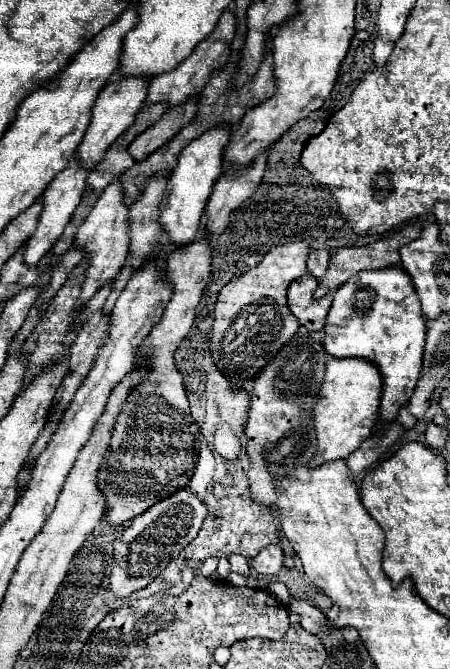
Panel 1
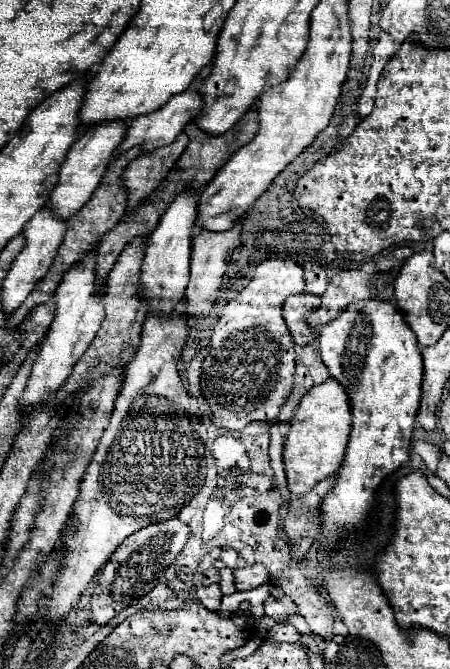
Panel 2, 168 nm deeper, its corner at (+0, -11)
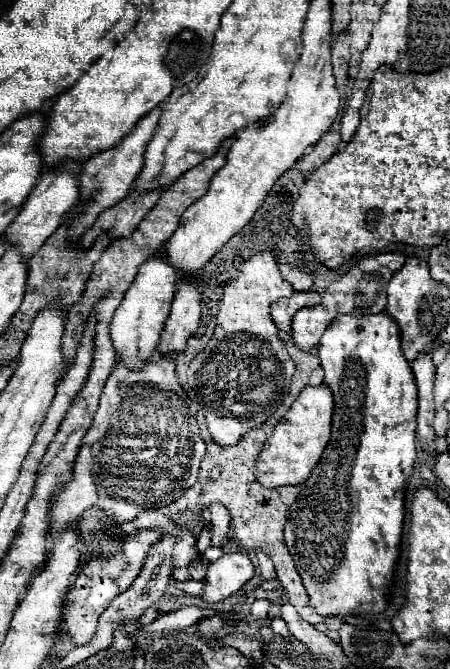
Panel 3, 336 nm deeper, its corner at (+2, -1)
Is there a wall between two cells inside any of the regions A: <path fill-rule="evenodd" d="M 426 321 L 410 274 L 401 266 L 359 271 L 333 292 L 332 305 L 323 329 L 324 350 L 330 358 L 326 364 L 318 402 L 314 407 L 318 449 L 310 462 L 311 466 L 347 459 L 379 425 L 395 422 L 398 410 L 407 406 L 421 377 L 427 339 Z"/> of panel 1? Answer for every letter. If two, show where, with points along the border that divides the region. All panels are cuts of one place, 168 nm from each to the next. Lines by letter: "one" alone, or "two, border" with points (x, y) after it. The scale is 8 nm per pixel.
A: two, border (330, 357), (360, 357), (376, 365), (382, 379), (379, 402), (381, 423)

